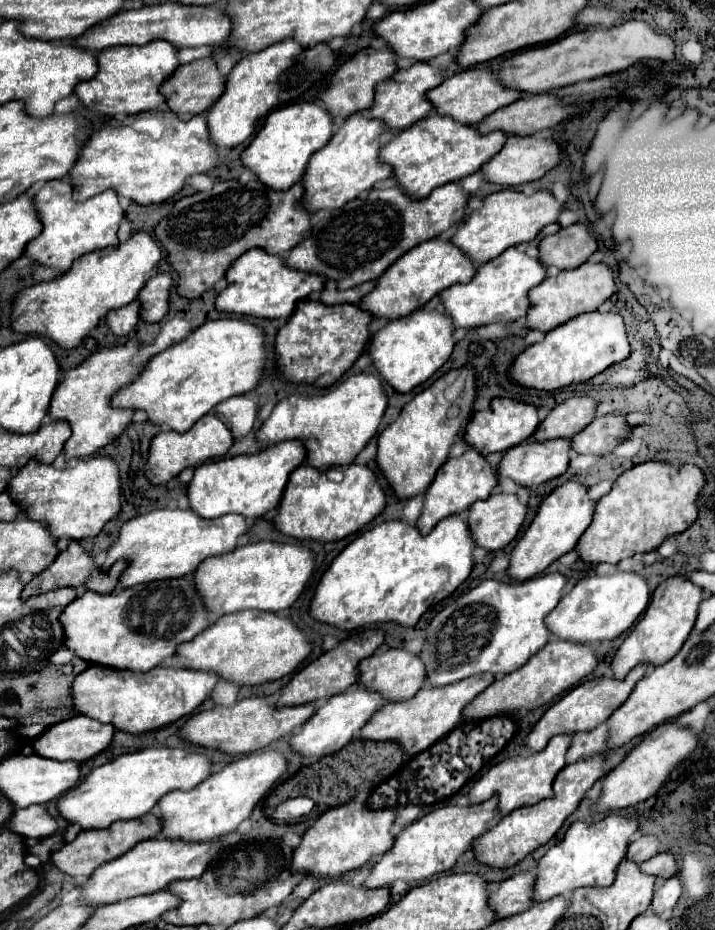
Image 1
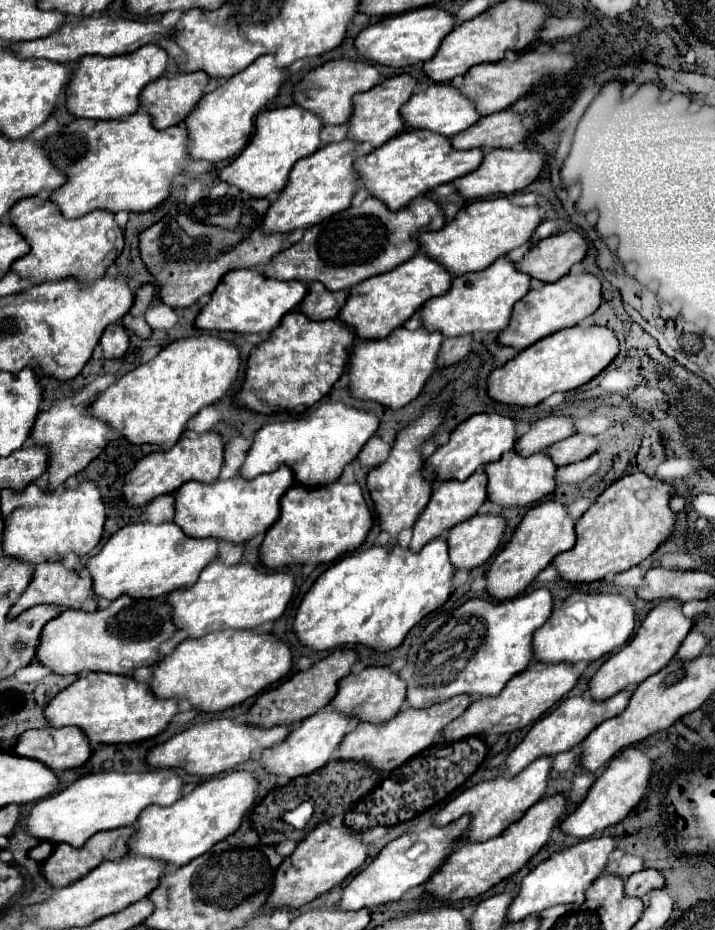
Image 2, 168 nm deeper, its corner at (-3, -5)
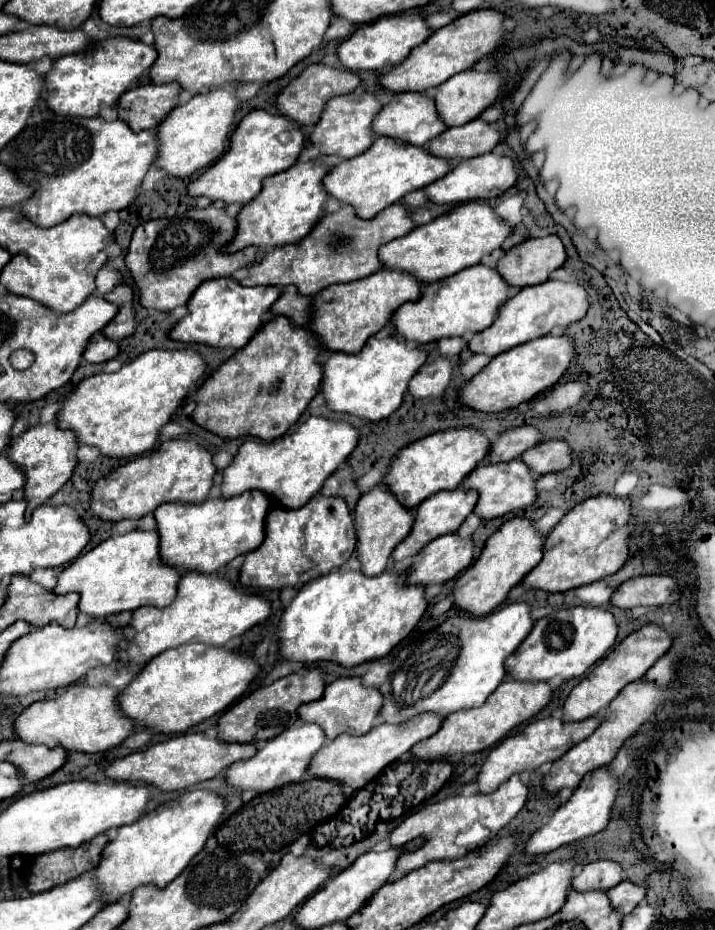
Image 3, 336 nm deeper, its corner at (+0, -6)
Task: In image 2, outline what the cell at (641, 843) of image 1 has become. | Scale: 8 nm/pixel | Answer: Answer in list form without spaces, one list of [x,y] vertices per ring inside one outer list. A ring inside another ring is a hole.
[[[622,855],[618,859],[612,859],[606,869],[604,869],[604,875],[616,875],[616,877],[630,877],[632,873],[636,871],[642,871],[644,869],[644,861],[640,857],[634,857],[634,855]]]

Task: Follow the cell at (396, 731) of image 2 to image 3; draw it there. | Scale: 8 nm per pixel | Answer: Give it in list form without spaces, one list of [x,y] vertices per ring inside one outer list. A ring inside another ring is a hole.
[[[423,712],[423,714],[413,716],[411,720],[407,720],[403,724],[379,724],[363,736],[341,734],[335,740],[331,740],[329,744],[325,744],[315,754],[315,758],[311,760],[311,772],[315,776],[341,780],[349,788],[357,790],[357,788],[365,786],[369,780],[373,780],[385,766],[389,766],[391,762],[395,762],[403,754],[411,752],[411,748],[417,742],[433,736],[441,728],[441,724],[443,724],[441,716],[435,716],[433,712]]]

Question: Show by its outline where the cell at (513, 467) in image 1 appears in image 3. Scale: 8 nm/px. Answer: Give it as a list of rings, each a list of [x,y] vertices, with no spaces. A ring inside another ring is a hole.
[[[511,460],[511,462],[499,462],[499,464],[483,464],[477,466],[463,482],[463,488],[475,488],[479,492],[479,502],[475,506],[475,514],[481,514],[481,518],[491,520],[505,516],[507,512],[527,508],[537,500],[537,478],[535,472],[527,468],[521,460]]]

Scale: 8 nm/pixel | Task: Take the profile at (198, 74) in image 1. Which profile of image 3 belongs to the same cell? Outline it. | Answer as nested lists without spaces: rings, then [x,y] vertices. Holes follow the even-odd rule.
[[[177,82],[131,88],[119,98],[119,118],[125,120],[135,132],[157,128],[179,104],[179,94],[181,86]]]

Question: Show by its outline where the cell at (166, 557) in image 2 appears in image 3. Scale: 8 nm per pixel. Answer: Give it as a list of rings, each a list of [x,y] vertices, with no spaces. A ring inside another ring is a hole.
[[[131,530],[121,536],[111,536],[97,548],[79,556],[59,574],[55,592],[79,592],[79,612],[93,618],[103,618],[125,610],[137,610],[139,606],[163,608],[175,600],[179,580],[181,570],[177,566],[167,566],[159,554],[157,530]]]

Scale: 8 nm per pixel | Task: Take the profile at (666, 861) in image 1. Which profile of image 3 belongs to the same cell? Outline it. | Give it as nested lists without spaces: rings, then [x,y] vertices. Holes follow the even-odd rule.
[[[623,880],[621,884],[617,884],[615,888],[607,890],[607,896],[611,900],[611,904],[623,912],[629,914],[645,896],[647,896],[647,888],[641,884],[635,884],[631,880]]]

